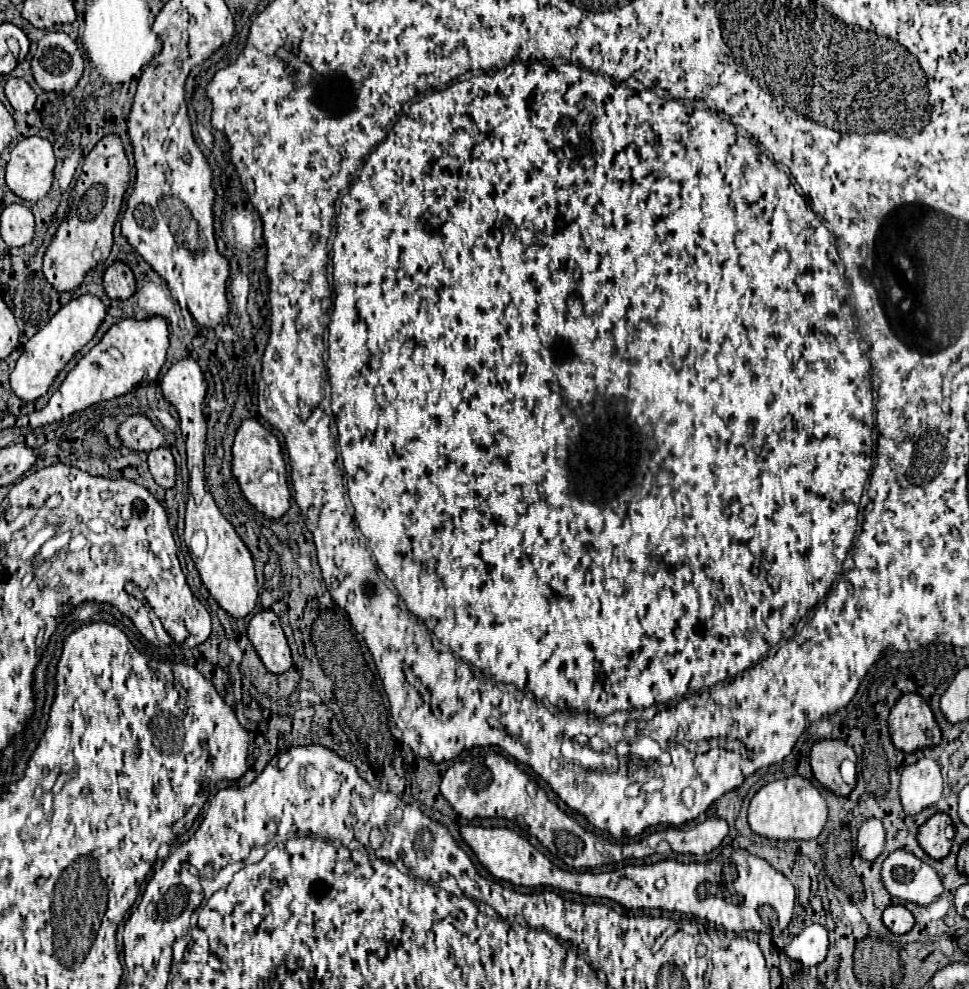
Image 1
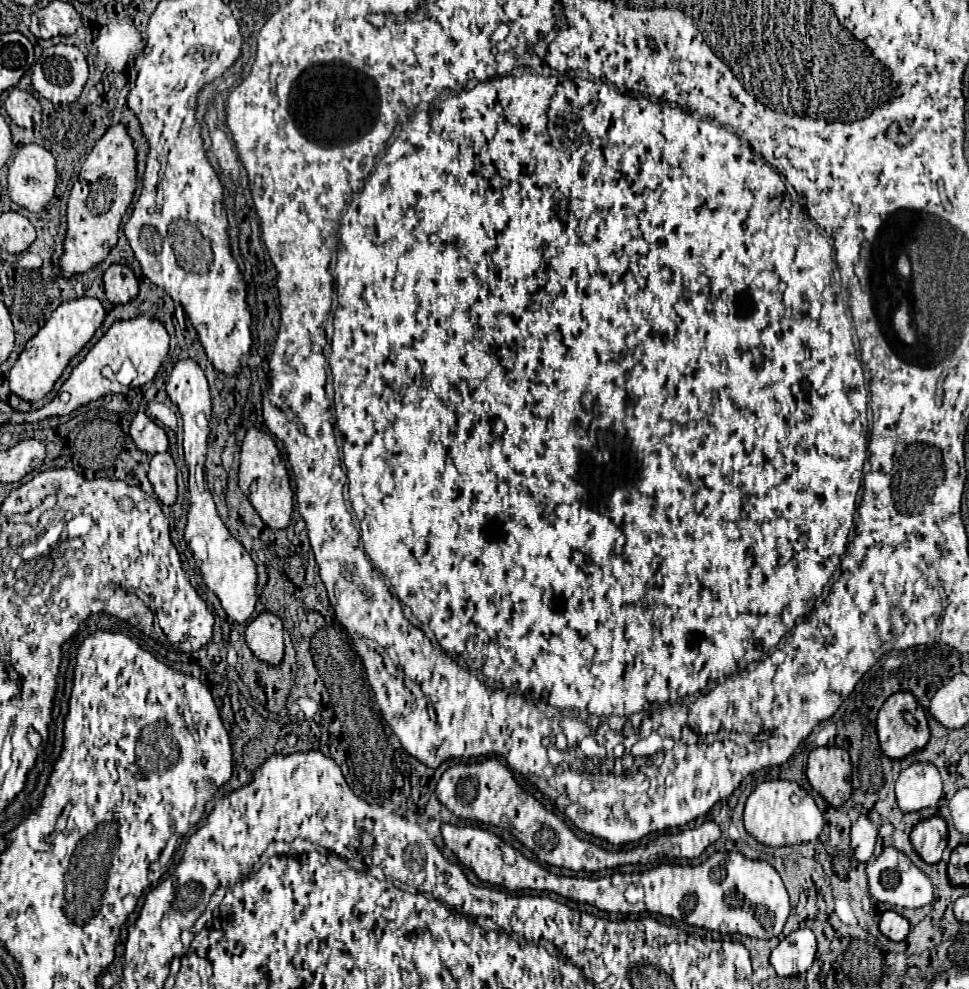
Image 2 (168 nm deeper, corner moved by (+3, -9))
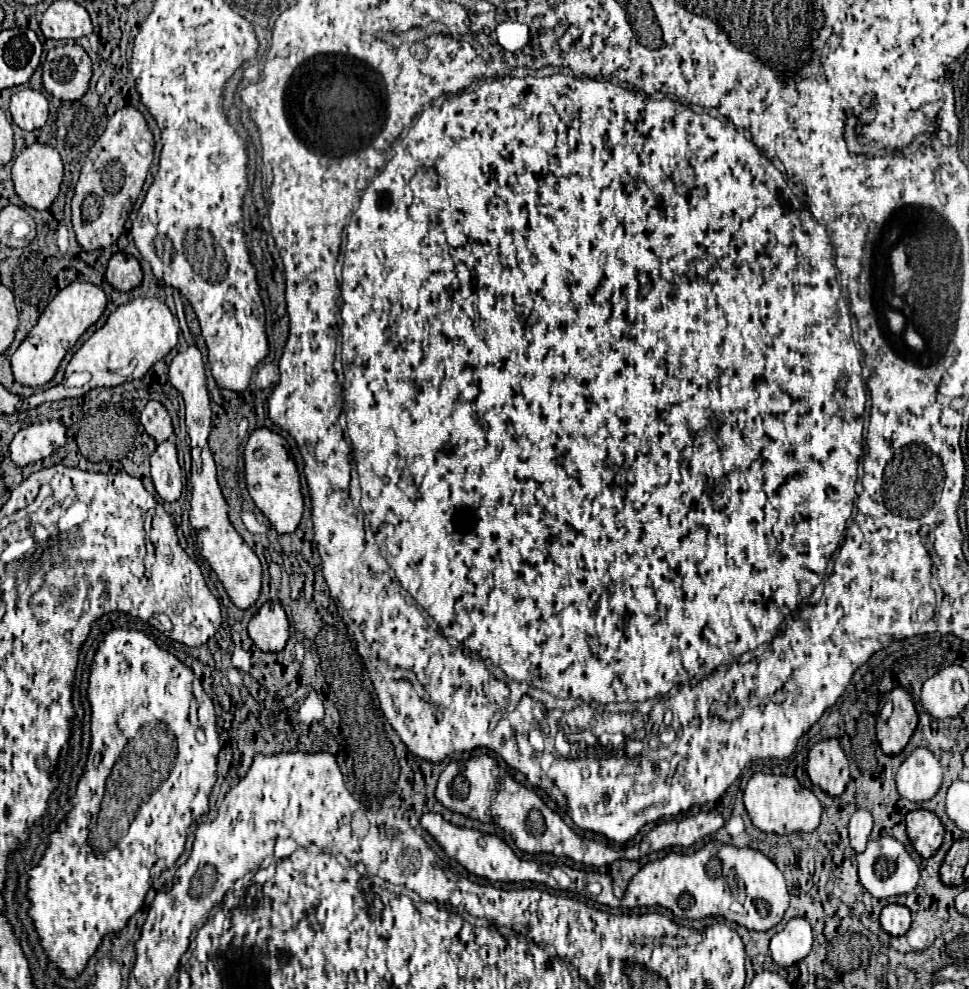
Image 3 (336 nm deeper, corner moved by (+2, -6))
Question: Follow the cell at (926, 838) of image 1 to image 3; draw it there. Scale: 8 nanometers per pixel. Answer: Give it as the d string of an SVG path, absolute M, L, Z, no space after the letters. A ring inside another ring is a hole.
M912 811L906 815L908 837L920 857L932 857L944 841L944 825L932 811Z

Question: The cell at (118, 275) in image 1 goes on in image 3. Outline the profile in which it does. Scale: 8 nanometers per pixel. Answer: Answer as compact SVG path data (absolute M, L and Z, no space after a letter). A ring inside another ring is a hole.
M126 253L112 255L106 269L106 281L120 293L136 289L142 283L140 263L132 255L126 255Z

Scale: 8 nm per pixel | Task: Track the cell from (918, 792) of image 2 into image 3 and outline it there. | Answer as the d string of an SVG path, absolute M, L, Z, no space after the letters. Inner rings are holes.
M914 749L896 773L898 793L908 801L928 801L942 785L942 767L928 749Z

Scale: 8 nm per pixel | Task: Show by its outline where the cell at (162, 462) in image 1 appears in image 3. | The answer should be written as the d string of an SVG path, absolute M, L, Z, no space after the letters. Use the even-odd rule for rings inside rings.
M170 441L160 443L150 457L150 467L158 495L168 503L176 501L182 491L182 477L180 477L180 465L174 443Z

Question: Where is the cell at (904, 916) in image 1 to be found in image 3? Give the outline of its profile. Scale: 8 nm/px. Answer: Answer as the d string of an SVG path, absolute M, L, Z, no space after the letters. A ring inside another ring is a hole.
M896 903L886 905L880 913L880 925L892 937L904 935L910 929L910 911L908 911L908 907L896 905Z

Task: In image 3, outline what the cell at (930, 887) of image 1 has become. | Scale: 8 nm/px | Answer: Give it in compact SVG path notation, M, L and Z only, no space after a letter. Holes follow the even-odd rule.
M880 837L876 841L868 841L868 847L858 857L858 875L864 889L874 897L900 897L908 895L918 887L920 881L920 869L910 857L910 853L904 849L902 843L898 843L894 837Z

